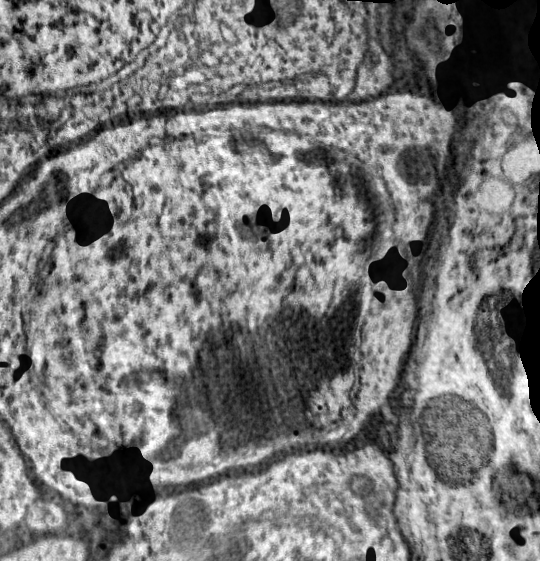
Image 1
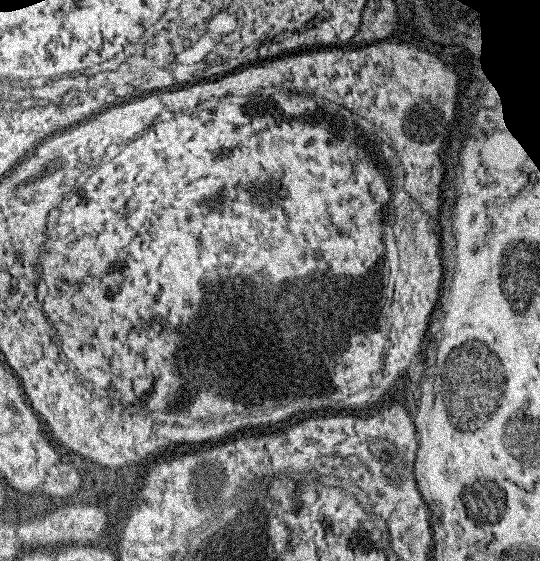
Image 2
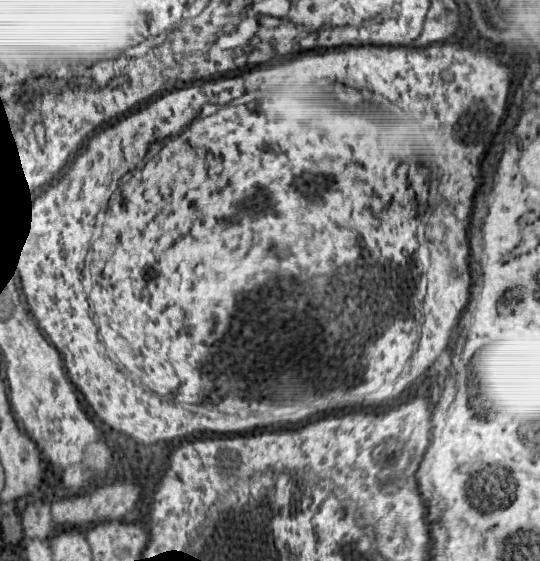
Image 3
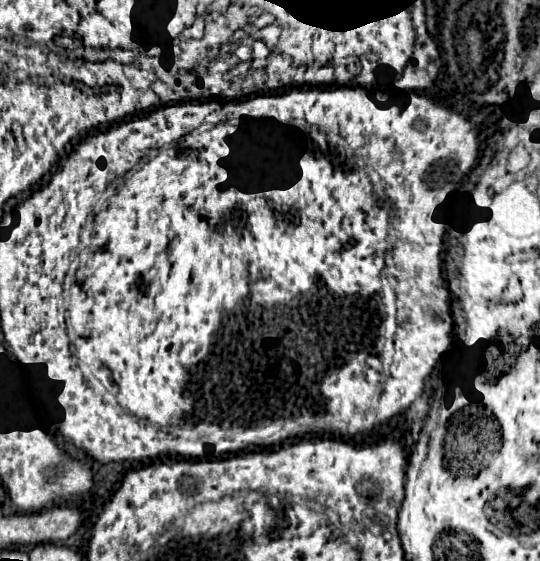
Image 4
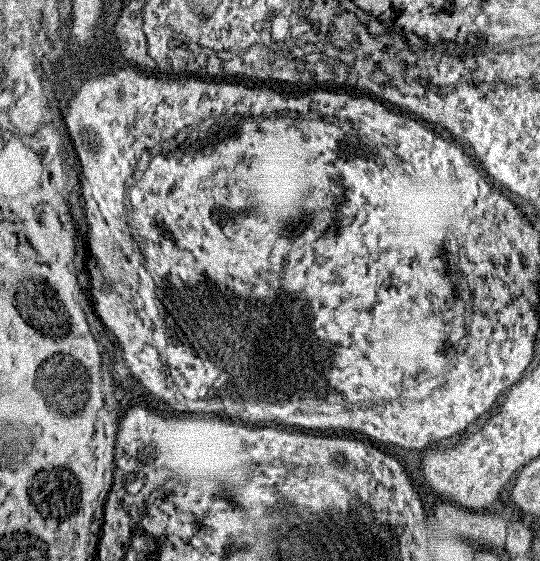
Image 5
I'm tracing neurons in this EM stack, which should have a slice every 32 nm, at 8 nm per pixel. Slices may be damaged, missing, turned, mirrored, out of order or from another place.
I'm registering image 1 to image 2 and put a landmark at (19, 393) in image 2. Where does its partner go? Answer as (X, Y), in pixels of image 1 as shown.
(4, 437)

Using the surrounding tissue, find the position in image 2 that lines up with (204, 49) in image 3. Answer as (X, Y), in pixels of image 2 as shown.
(161, 64)

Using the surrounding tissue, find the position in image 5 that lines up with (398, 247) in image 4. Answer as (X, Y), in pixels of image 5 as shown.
(118, 222)

